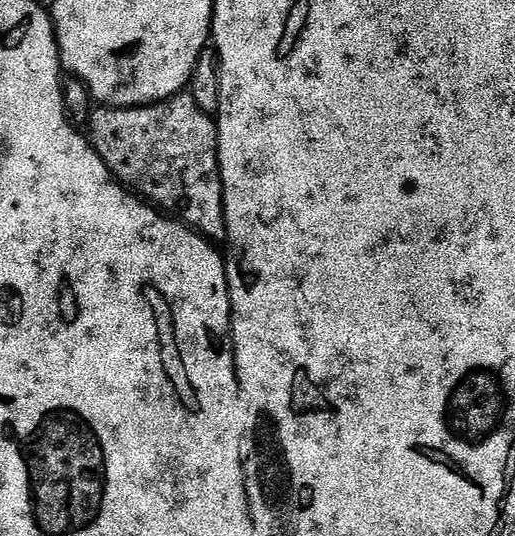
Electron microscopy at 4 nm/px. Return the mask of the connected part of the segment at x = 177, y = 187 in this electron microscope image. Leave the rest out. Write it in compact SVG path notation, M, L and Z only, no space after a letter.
M182 91L176 97L168 97L166 101L157 101L153 105L132 105L130 109L110 109L108 107L94 108L94 113L89 117L87 136L94 152L101 157L101 163L109 170L110 174L120 184L128 187L134 194L140 195L146 202L152 203L158 210L168 211L176 215L190 229L197 230L206 239L220 238L225 231L225 208L221 205L221 171L217 168L217 122L209 117L197 106L193 97L188 97L188 92Z

